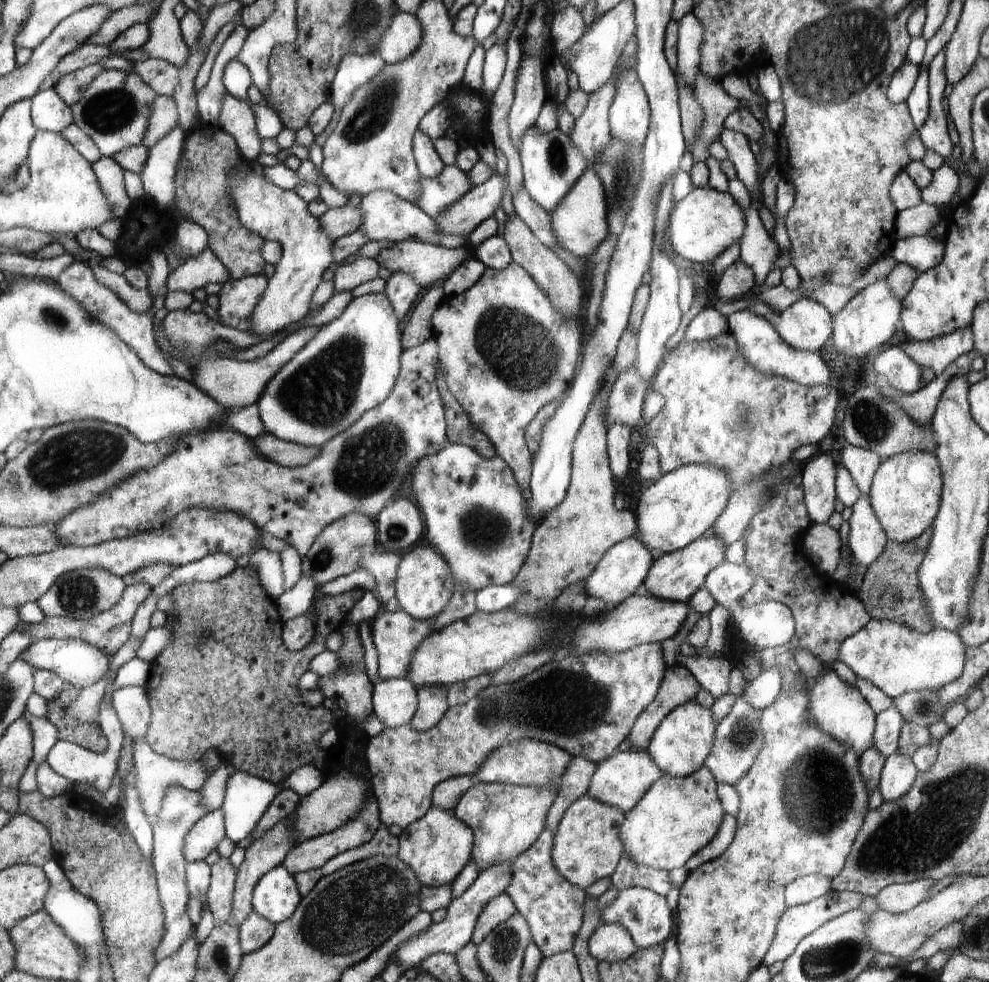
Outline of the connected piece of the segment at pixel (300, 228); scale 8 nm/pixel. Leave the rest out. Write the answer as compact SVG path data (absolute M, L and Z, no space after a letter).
M256 160L242 164L242 168L232 174L234 178L230 180L230 186L234 188L234 204L238 206L242 226L258 234L262 240L278 242L283 248L279 271L252 310L252 326L248 330L260 340L266 340L309 314L314 290L321 285L324 272L334 267L333 240L324 234L320 220L310 214L309 204L296 194L296 190L276 186L266 178L264 166Z

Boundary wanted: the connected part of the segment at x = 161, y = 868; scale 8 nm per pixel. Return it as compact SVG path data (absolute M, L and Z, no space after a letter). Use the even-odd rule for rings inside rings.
M172 786L166 795L162 810L154 820L155 852L153 863L159 880L161 899L167 912L167 931L165 940L157 950L157 962L176 954L194 935L196 924L189 913L193 896L189 887L187 872L189 860L186 854L188 835L191 830L207 815L211 808L202 791L193 791L182 786Z

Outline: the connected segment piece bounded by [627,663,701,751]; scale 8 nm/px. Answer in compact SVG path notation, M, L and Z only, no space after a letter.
M674 664L668 667L666 682L662 682L662 690L658 690L658 698L654 698L650 710L638 718L638 726L634 726L634 734L627 739L628 747L633 750L645 751L653 740L654 732L661 722L679 705L695 701L698 690L701 689L695 677L688 668Z

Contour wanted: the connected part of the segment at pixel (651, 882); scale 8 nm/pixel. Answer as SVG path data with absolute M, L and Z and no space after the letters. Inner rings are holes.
M624 850L624 854L620 857L616 870L614 870L611 885L616 890L642 887L652 890L652 892L659 896L667 896L668 892L673 888L668 871L639 864L626 854L626 850Z

